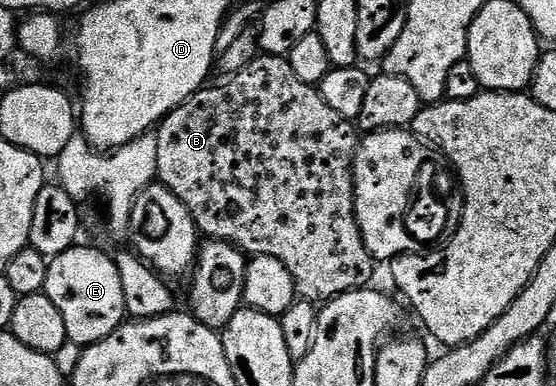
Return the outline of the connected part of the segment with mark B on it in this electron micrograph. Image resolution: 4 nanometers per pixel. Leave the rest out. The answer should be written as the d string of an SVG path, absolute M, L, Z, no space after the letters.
M263 54L255 57L242 71L230 75L226 79L224 86L211 86L197 91L189 100L185 100L179 105L172 114L168 114L162 122L159 123L157 129L154 131L157 136L157 178L162 185L169 188L169 192L173 192L173 196L177 196L177 200L181 200L181 204L185 204L185 208L189 212L189 216L194 220L200 235L206 236L211 240L218 240L221 242L229 242L232 246L236 246L238 250L242 250L244 255L254 256L256 254L264 254L265 256L273 256L273 260L281 260L281 264L285 264L285 268L289 268L289 276L293 276L295 281L296 295L302 301L313 302L316 304L326 304L332 298L339 294L344 294L350 290L362 290L368 285L367 282L371 278L371 273L377 269L376 263L373 261L371 253L365 248L365 240L361 236L361 228L355 219L355 189L353 188L353 160L355 159L355 150L359 147L360 135L357 133L357 126L354 121L345 116L341 116L341 112L333 112L333 108L329 108L329 104L325 104L325 100L319 95L316 87L305 84L301 80L297 80L297 76L293 76L293 68L290 61L286 57L277 54Z

